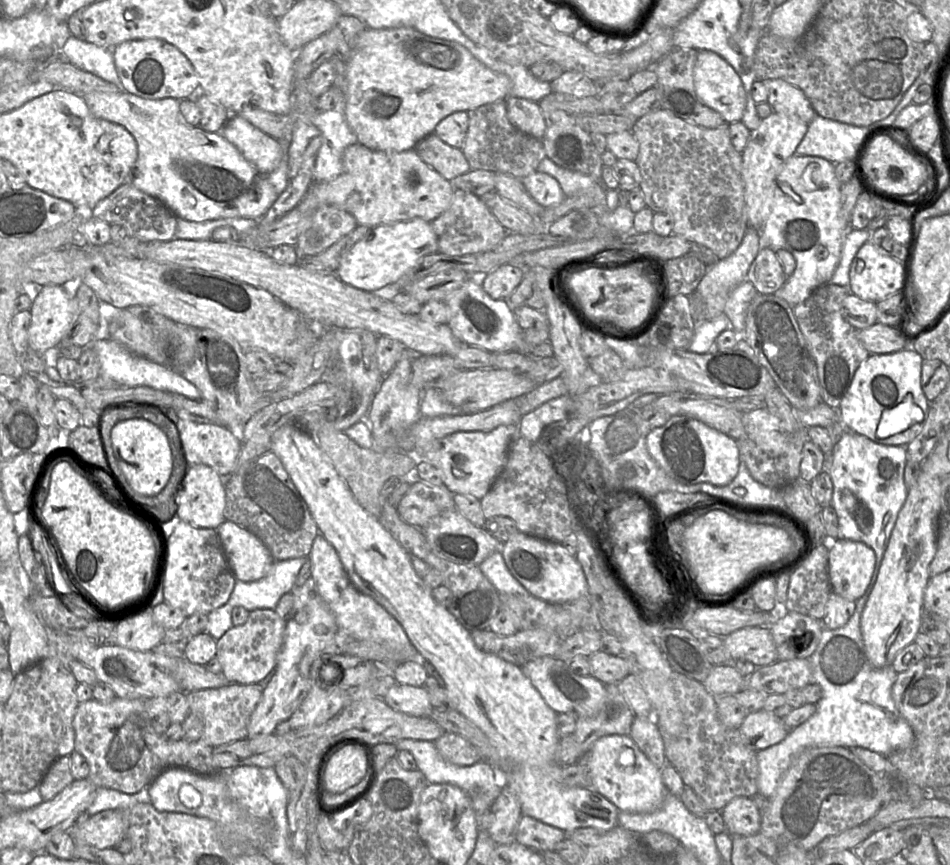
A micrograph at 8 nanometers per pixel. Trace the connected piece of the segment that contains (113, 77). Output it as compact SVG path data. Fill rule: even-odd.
M70 35L60 50L60 57L56 58L65 59L77 68L122 88L114 62L113 48L98 46Z

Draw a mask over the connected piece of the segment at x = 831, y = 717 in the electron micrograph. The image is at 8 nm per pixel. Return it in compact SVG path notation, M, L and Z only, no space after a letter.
M880 566L874 567L869 586L862 597L856 601L856 607L849 621L841 628L830 630L823 627L821 640L814 653L809 657L813 674L813 682L823 691L822 698L816 703L815 713L804 723L789 731L779 743L764 750L757 751L759 775L757 780L758 792L769 798L774 793L783 774L791 765L794 757L802 750L811 747L861 747L883 756L904 751L912 747L915 733L906 719L898 711L892 697L892 686L897 673L892 665L875 668L867 659L865 646L860 629L860 619L868 597L876 583Z

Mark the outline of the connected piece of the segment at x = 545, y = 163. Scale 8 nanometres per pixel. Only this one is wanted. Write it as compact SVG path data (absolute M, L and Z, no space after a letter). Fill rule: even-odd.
M547 157L540 161L537 170L554 177L558 181L565 197L575 195L581 190L586 190L594 183L601 183L601 181L594 181L587 174L560 167Z

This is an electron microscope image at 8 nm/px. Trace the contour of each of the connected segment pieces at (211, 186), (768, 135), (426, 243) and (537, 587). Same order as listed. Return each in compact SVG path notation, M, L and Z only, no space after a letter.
M91 91L83 94L82 96L94 117L123 126L135 138L138 147L138 158L129 182L142 192L151 195L164 203L178 218L192 222L203 222L206 220L216 220L222 218L261 219L277 200L279 195L276 193L273 185L269 182L268 175L260 174L256 167L247 161L240 151L232 143L230 143L221 134L221 132L207 132L199 126L190 125L180 112L180 100L173 98L149 100L126 91L119 91L116 93Z
M773 112L761 120L757 129L750 132L742 152L742 177L748 226L758 230L760 236L771 210L776 178L787 159L795 154L807 132L808 124L797 117Z
M412 219L378 225L371 228L341 258L335 274L347 285L366 292L373 292L397 282L402 276L415 268L425 256L437 252L437 237L432 229L431 222Z
M516 532L501 545L501 554L509 572L534 597L561 604L588 595L581 564L558 542Z

